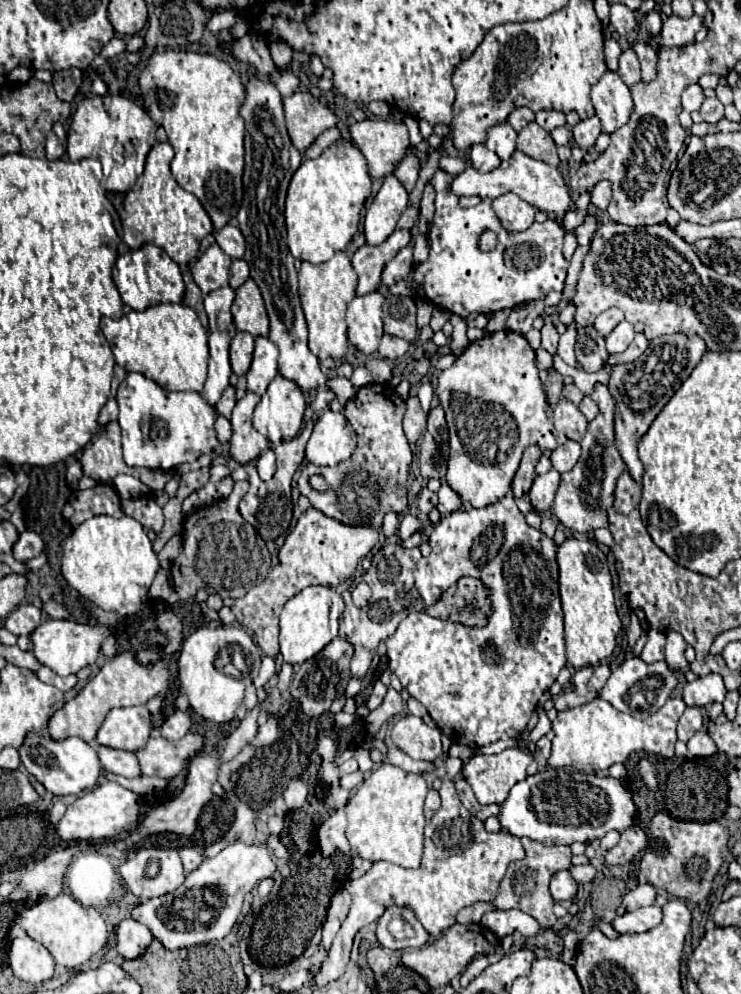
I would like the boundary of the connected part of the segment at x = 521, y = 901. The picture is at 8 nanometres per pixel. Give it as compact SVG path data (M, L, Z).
M522 838L522 846L526 848L526 858L522 862L512 862L508 866L508 872L500 882L498 894L496 894L492 904L498 910L518 908L518 910L530 914L534 920L538 920L542 930L550 930L556 924L556 916L552 912L554 898L550 896L548 882L558 870L564 870L564 868L572 866L572 862L570 862L572 860L570 846L546 846L546 844L534 842L530 838Z

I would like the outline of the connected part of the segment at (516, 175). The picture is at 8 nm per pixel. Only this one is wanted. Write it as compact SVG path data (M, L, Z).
M514 152L514 156L510 160L504 160L496 170L488 172L488 174L482 174L474 168L466 168L462 174L458 174L452 182L452 192L456 196L480 196L482 200L494 200L502 194L508 194L508 192L514 192L518 194L522 200L526 200L528 204L532 204L534 208L542 210L542 212L568 212L574 208L574 202L572 202L572 196L570 196L570 190L568 186L564 184L564 178L562 174L548 166L546 162L540 162L540 160L534 160L522 152Z

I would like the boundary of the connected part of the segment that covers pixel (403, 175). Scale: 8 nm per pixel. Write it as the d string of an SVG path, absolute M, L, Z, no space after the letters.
M410 152L410 154L398 164L398 168L394 170L394 176L404 184L404 188L406 188L408 192L412 192L412 188L414 188L414 184L416 184L416 180L418 180L418 170L420 170L420 158L418 158L414 152Z

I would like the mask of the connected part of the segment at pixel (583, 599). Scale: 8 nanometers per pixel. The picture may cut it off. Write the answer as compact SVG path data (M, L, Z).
M568 538L558 546L560 566L560 598L564 610L566 658L578 670L582 666L598 666L610 658L616 646L616 634L622 624L616 612L612 576L604 552L592 540Z

